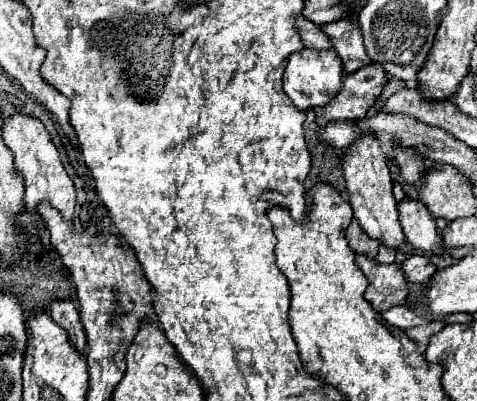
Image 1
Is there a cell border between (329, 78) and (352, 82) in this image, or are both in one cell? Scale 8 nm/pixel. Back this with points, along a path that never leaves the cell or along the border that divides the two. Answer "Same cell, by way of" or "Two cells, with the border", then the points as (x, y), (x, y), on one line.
Two cells, with the border (317, 110), (318, 108), (327, 106), (335, 98), (335, 95), (339, 93), (343, 84), (344, 74)

